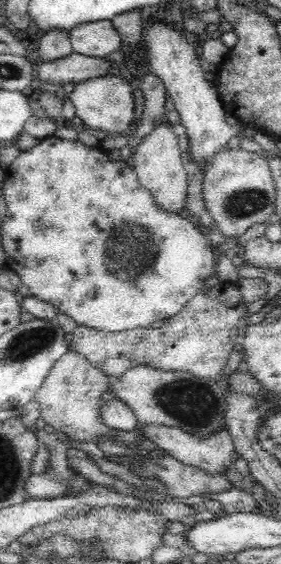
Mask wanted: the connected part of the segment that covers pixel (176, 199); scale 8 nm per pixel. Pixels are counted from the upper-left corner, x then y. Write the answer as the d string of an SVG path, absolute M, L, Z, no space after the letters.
M169 123L154 126L154 129L141 139L135 153L132 154L132 167L139 182L153 195L153 200L160 209L171 214L188 217L186 210L188 176L181 160L182 150L179 148L177 130L175 126L169 125Z

